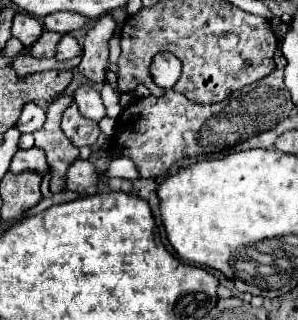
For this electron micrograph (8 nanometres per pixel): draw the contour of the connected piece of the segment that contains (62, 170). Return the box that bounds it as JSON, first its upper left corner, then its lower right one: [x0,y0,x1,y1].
[35,96,79,194]

